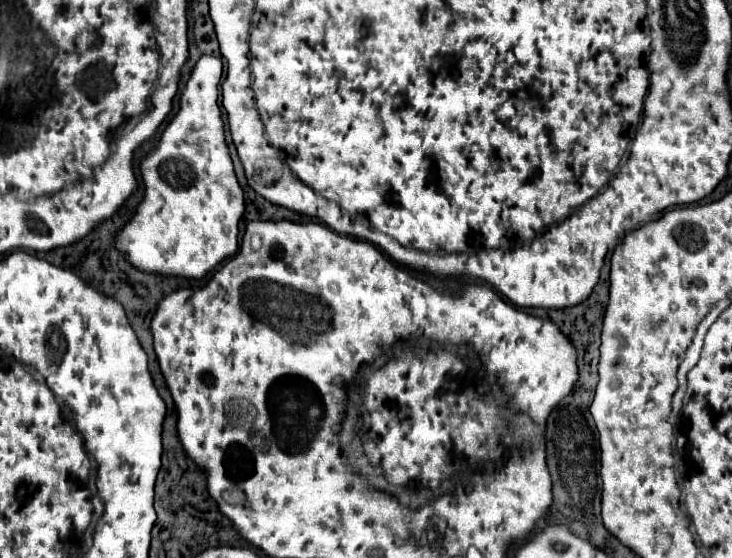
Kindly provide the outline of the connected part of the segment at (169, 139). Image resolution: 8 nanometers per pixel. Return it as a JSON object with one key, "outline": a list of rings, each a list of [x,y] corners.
{"outline":[[[202,55],[182,91],[180,111],[164,129],[158,147],[140,165],[146,189],[144,201],[122,233],[118,233],[116,243],[130,263],[142,271],[202,279],[238,251],[238,221],[244,213],[244,193],[234,175],[216,103],[220,77],[222,61]]]}

